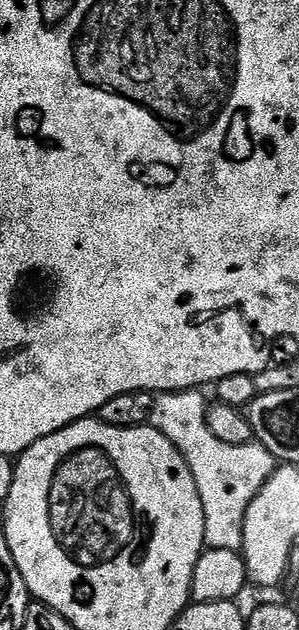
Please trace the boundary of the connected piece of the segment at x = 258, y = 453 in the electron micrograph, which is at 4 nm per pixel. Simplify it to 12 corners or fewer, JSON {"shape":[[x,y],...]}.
{"shape":[[195,390],[156,395],[205,510],[204,545],[239,552],[275,455],[213,438]]}

